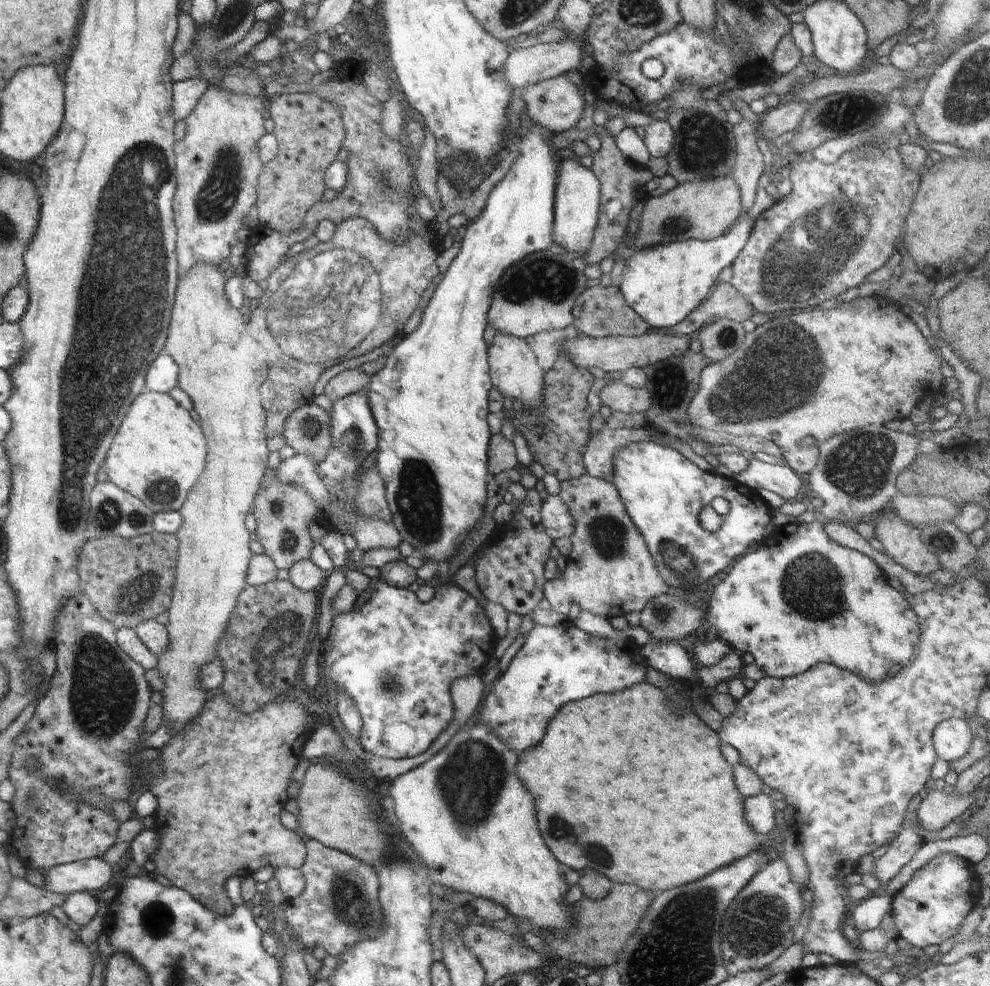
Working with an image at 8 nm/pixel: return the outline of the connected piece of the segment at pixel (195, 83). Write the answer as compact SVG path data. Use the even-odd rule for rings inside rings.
M200 77L173 82L172 112L176 121L186 120L196 103L202 98L208 85L210 83Z

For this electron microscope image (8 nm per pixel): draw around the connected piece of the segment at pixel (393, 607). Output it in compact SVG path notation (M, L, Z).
M378 577L370 578L365 594L366 602L359 610L334 616L331 621L333 647L322 649L320 664L328 666L330 678L344 687L347 695L356 703L362 721L358 738L367 754L390 759L404 758L412 754L424 754L454 720L454 704L450 698L450 686L458 678L480 674L486 664L486 646L496 639L493 627L479 602L466 590L452 585L436 586L434 597L428 604L419 602L415 587L403 589L392 586Z

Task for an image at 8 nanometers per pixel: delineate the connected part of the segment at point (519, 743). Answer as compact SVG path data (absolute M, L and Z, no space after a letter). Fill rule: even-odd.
M571 621L553 627L535 624L526 636L521 649L512 658L506 672L495 686L486 691L480 718L484 718L489 725L492 724L494 731L512 748L516 748L519 754L528 750L530 746L536 746L538 740L544 738L550 720L566 703L594 696L598 692L612 694L612 692L632 688L645 680L648 667L649 664L640 653L639 647L630 639L605 639L593 636L576 627Z

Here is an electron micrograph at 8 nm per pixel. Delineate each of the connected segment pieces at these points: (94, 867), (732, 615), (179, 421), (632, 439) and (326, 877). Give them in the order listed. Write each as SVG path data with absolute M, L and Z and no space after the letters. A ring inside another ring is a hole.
M84 859L53 866L44 878L43 888L58 894L67 896L78 890L95 890L98 894L110 886L113 871L103 859Z
M817 519L809 523L798 523L796 521L780 525L768 537L764 537L755 549L748 550L738 558L728 571L720 577L714 585L707 614L703 620L700 632L696 634L698 639L706 639L708 628L716 628L718 639L727 642L732 650L736 650L740 655L750 652L754 657L756 666L760 666L768 677L785 679L794 675L803 673L816 662L830 662L840 668L846 668L854 672L856 676L862 676L866 682L882 682L888 676L894 676L898 670L910 664L914 652L918 650L920 644L920 628L916 622L916 614L912 612L913 608L900 596L901 592L888 584L885 572L871 559L857 550L838 544L833 538L827 535L823 519Z
M154 391L138 396L134 412L121 425L122 432L117 432L118 440L114 440L114 452L110 452L110 460L103 464L108 478L118 488L133 493L154 513L179 511L207 461L206 440L200 426L176 400Z
M605 426L602 432L599 433L597 437L588 443L586 452L583 456L583 463L588 473L599 479L610 480L613 473L613 456L617 451L617 448L621 446L626 446L630 443L637 443L638 441L654 441L649 434L651 428L646 428L644 426L639 429L623 428L611 430L608 426Z
M306 838L305 849L305 861L299 868L305 880L304 888L300 896L286 902L287 907L284 909L285 922L296 930L298 940L308 950L321 946L327 954L338 957L347 949L366 941L366 938L379 937L387 928L387 920L379 901L379 876L375 868L355 856L334 848L324 847L321 842L314 839Z

